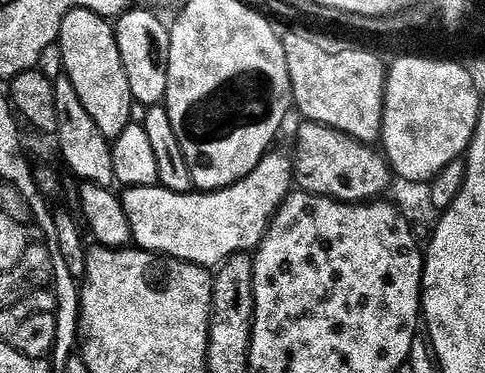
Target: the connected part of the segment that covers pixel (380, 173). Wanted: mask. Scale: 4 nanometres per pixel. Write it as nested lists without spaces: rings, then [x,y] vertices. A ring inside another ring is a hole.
[[[301,122],[301,125],[297,128],[297,156],[292,157],[293,161],[293,174],[295,177],[295,184],[300,191],[310,192],[312,196],[329,196],[332,200],[343,200],[346,204],[360,204],[362,202],[373,202],[381,196],[389,188],[389,183],[394,183],[395,177],[393,174],[393,169],[389,167],[388,160],[385,159],[384,155],[374,145],[364,144],[359,142],[355,138],[351,138],[346,132],[340,132],[334,128],[328,128],[322,124],[314,124],[312,122]]]

